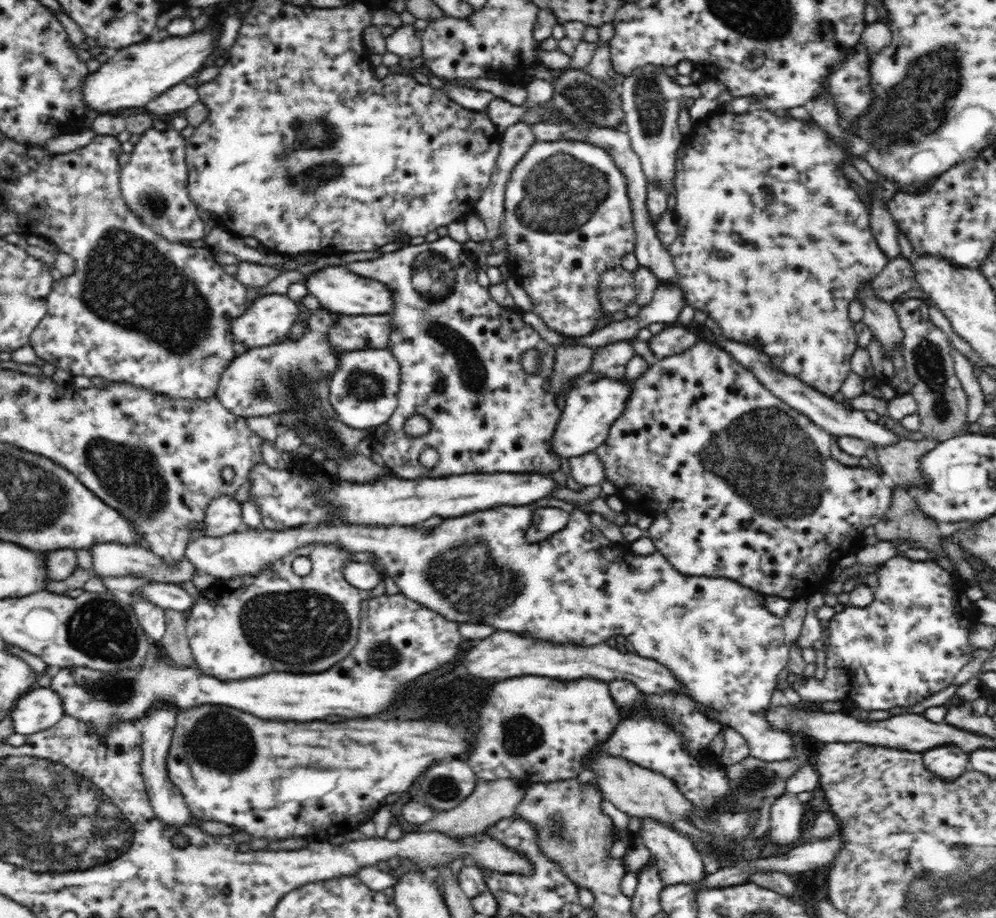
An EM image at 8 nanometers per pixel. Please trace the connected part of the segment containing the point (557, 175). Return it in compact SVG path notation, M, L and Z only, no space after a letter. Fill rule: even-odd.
M536 141L528 150L528 153L515 165L505 188L505 214L504 220L500 222L500 234L505 234L505 240L507 240L506 264L510 267L511 277L515 278L530 297L534 312L550 329L565 337L583 337L594 332L600 316L603 315L604 318L597 295L600 274L608 272L610 268L616 268L615 266L620 265L628 253L635 251L633 219L627 181L620 168L617 168L612 156L609 156L609 153L604 151L604 148L599 148L594 144L583 141Z

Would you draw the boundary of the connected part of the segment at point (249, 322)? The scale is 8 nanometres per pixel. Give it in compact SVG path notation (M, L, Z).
M268 294L249 303L247 311L238 318L231 320L231 331L235 342L245 344L249 349L270 346L288 339L290 328L297 322L298 303L292 301L288 295Z

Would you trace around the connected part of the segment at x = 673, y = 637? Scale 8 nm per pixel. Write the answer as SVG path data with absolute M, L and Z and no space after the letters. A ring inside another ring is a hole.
M552 496L518 508L504 505L476 512L472 516L444 518L439 526L428 533L422 532L421 524L328 526L322 523L322 526L302 525L276 531L262 526L246 530L241 528L224 536L192 539L185 548L185 556L196 572L214 576L220 581L255 575L295 548L314 543L340 545L348 551L350 558L342 568L342 573L350 585L360 590L372 590L378 581L377 573L374 566L352 561L351 556L356 552L373 552L402 594L459 625L486 624L498 631L549 640L550 644L580 644L582 648L606 644L610 638L623 636L632 644L637 656L670 668L684 687L684 695L707 708L711 712L711 718L723 726L737 730L747 740L749 756L765 762L800 760L801 768L786 782L787 792L797 795L800 792L813 792L820 787L819 774L809 762L808 749L794 742L790 734L774 729L764 715L770 706L772 694L777 690L778 674L788 665L790 649L784 639L782 617L775 616L764 606L763 595L756 590L729 578L686 576L678 572L657 550L648 556L637 556L628 545L608 540L589 521L587 513L576 505ZM548 507L568 512L568 524L546 540L527 543L525 534L532 524L534 510Z

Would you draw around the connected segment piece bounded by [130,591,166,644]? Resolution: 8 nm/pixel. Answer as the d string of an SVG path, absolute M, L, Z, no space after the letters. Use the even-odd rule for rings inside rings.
M137 591L130 594L132 605L140 626L151 642L158 643L166 633L166 618L164 609L143 599Z

